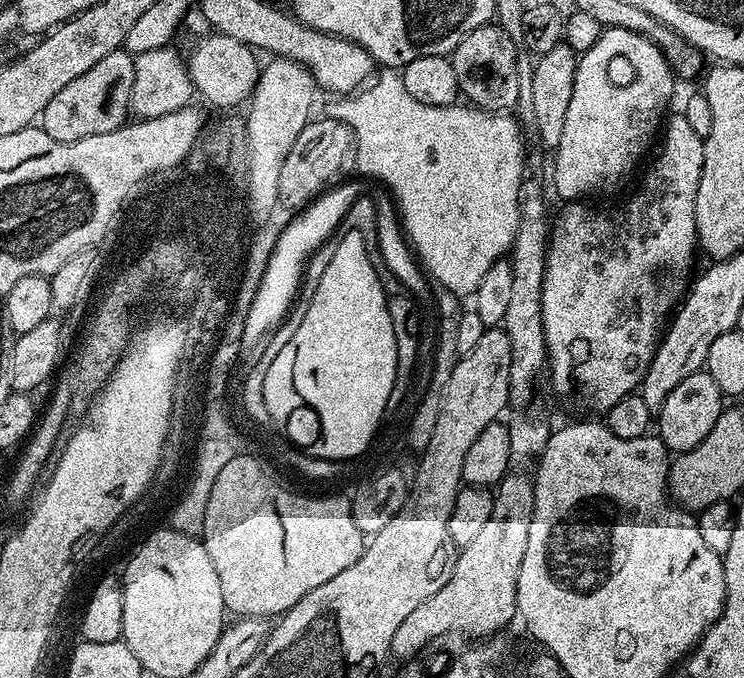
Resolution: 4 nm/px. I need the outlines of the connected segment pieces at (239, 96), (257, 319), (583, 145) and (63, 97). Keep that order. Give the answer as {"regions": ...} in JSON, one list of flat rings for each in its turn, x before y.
{"regions":[[[221,34,210,35,202,37,186,56,193,89,216,108,237,109,238,104,243,105,251,97,260,80,261,61,256,61,257,53,239,40]],[[345,182,338,184,336,187,329,188,328,191,323,192,311,204,307,205,303,211,296,214,291,222,282,230,277,244,267,253,268,265,266,266,266,274,262,278,262,286,258,286,258,294,250,306,248,317,244,323,245,345,251,346,251,344,256,343,256,345,259,345,271,333,272,329,283,320,289,306,296,299,296,292,300,289,300,277,304,274,304,265,308,263,308,259,310,259,316,249,321,248,321,246,333,239,332,231,336,232,339,229,347,210,361,196,362,188,352,183]],[[605,27,600,33,598,42,594,42,594,46,590,46,590,50,586,50,576,61,576,73,574,74,574,94,570,97,570,107,566,109,566,122,562,129,562,142,558,142,558,146,554,150,556,156,556,165,550,168,550,184,556,187,556,192,561,196,561,201,576,202,581,198,588,198,591,192,600,192,603,188,608,188,611,184,616,184,636,163,640,160,640,155,653,147,654,141,657,139,658,133,662,128,662,121,665,119,666,111,664,107,668,104,668,99,672,96,672,78,674,79,674,69,668,63,664,56,663,50,658,47,652,40,649,40,640,32,634,30,626,30,620,28]],[[123,50,106,54,102,62,94,62,86,74,78,74,74,82,62,86,54,98,46,106,42,117,42,127,50,138,58,142,78,142,82,138,90,138,94,134,110,134,110,130,118,130,122,125,129,123,132,107,132,91,134,90,134,57,131,52]]]}

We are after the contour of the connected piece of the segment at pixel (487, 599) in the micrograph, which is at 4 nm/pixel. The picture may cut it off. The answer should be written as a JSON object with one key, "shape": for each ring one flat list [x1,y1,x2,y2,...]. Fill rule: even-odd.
{"shape":[[512,470,500,479,494,488,490,518,480,533,457,551,454,570,446,586,430,594,430,598,398,626,392,643,393,657,412,656,443,636,494,636,503,633,512,619,517,619,518,570,522,570,522,558,530,538,535,497,536,486,531,475,523,476,520,470]]}

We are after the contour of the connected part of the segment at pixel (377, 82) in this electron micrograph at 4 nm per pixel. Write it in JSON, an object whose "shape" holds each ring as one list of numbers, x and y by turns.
{"shape":[[384,70,379,73,367,86,361,87,351,95,341,95,333,99,333,104,329,106,327,115,333,120,341,120,356,136,356,166,362,173,373,176,376,180,381,180,390,193,395,207,398,209,399,219,402,221,402,229,405,237,410,241,423,271,435,283,446,286,455,296,461,298,471,297,475,293,478,282,486,275,486,270,494,266,497,260,501,259,511,249,515,240,515,232,518,230,518,188,520,180,524,177,524,159,526,148,524,148,525,133,519,123,511,115,493,114,485,112,482,108,467,106,463,108,460,102,447,104,446,106,426,106,426,102,418,102,418,98,413,98,406,91,404,77,399,71]]}

